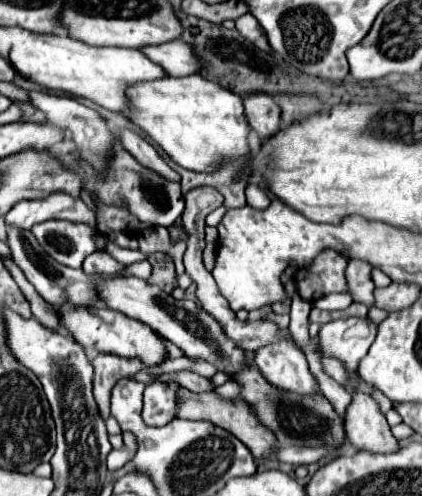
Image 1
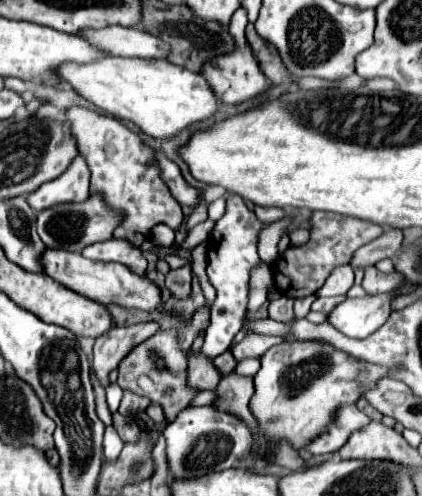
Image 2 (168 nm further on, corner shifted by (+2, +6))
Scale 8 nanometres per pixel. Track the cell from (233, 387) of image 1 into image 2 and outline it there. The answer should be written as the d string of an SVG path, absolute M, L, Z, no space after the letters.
M243 359L233 369L233 373L241 375L241 377L253 377L257 371L259 371L259 359Z

